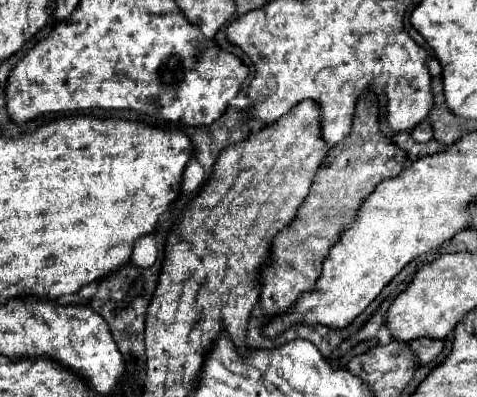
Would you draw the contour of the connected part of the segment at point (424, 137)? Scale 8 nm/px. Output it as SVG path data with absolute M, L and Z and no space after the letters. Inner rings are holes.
M427 121L419 123L419 125L411 131L411 137L413 137L417 143L427 143L427 141L431 141L431 139L433 139L433 133L431 133L429 123L427 123Z

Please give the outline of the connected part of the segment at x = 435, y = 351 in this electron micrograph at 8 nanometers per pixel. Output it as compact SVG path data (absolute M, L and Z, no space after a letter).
M419 337L409 343L413 353L417 353L417 365L427 365L429 361L433 361L441 353L443 345L445 345L443 341L435 341L429 337Z

